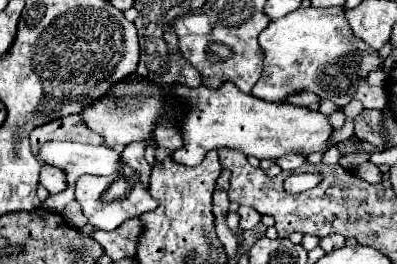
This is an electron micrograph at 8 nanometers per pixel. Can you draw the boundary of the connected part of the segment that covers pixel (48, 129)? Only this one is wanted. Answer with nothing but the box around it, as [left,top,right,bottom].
[31,116,103,158]

